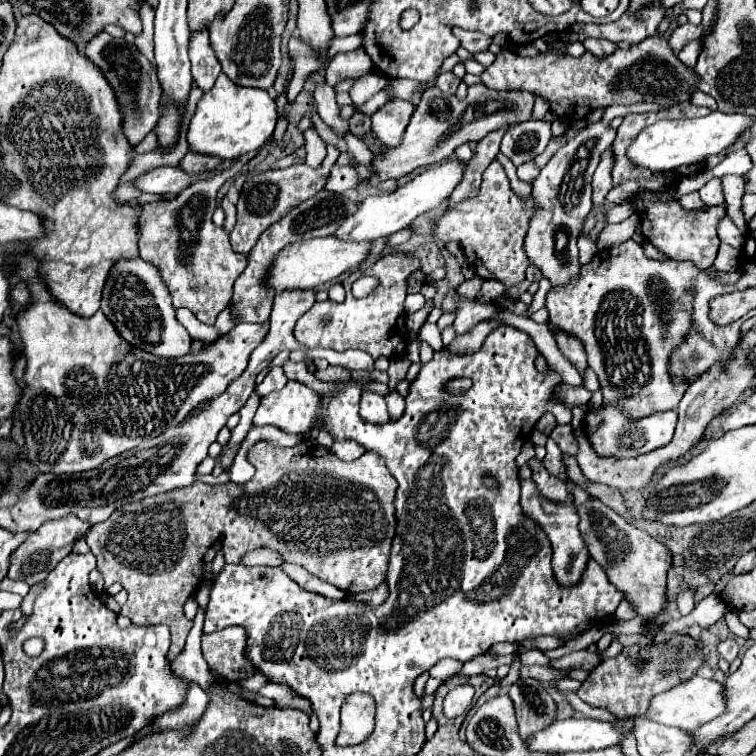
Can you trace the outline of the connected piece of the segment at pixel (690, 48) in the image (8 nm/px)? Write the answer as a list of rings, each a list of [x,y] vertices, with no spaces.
[[[691,40],[687,46],[683,46],[683,50],[677,56],[679,56],[681,62],[685,62],[687,68],[693,68],[695,62],[697,62],[699,50],[701,50],[701,42],[699,40]]]

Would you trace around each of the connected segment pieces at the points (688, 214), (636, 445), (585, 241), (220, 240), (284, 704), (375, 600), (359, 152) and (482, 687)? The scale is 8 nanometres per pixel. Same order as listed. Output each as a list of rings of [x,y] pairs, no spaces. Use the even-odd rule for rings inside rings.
[[[677,200],[673,202],[657,202],[651,204],[643,218],[641,218],[641,230],[643,236],[667,258],[671,260],[689,260],[697,268],[705,270],[713,266],[713,260],[719,250],[719,236],[717,236],[717,224],[721,220],[721,214],[725,214],[723,206],[709,208],[701,206],[697,210],[685,210]]]
[[[601,406],[597,410],[589,410],[583,418],[583,430],[589,438],[591,448],[601,456],[601,458],[635,458],[641,454],[647,454],[651,450],[657,450],[661,446],[667,446],[673,438],[677,422],[677,412],[667,410],[667,412],[655,412],[651,416],[633,420],[627,418],[619,408],[615,406]]]
[[[579,236],[577,238],[577,246],[579,246],[581,264],[587,264],[595,256],[595,242],[591,238],[587,238],[587,236]]]
[[[261,150],[243,154],[233,162],[231,168],[203,182],[195,182],[193,186],[183,190],[173,202],[159,200],[151,204],[141,204],[141,214],[137,220],[139,254],[165,270],[163,280],[171,288],[173,306],[189,308],[205,324],[215,324],[217,314],[231,300],[233,282],[245,270],[247,258],[245,254],[239,254],[231,248],[229,236],[211,220],[217,208],[217,192],[229,178],[237,176],[245,168],[245,164],[259,152]]]
[[[265,684],[263,688],[257,690],[257,694],[273,698],[277,708],[293,708],[293,710],[303,710],[307,714],[313,714],[313,710],[309,710],[309,702],[305,702],[305,698],[297,698],[295,694],[291,694],[291,690],[287,690],[287,686]]]
[[[383,583],[372,591],[352,595],[352,599],[377,607],[387,599],[387,596],[389,596],[389,589],[386,583]]]
[[[350,132],[344,134],[342,138],[345,140],[348,149],[352,152],[356,161],[361,166],[364,166],[366,170],[372,171],[373,154],[364,142]]]
[[[473,676],[473,678],[469,678],[465,684],[471,684],[473,688],[475,688],[475,694],[483,694],[489,686],[493,686],[495,684],[495,680],[493,678],[487,678],[487,676]]]

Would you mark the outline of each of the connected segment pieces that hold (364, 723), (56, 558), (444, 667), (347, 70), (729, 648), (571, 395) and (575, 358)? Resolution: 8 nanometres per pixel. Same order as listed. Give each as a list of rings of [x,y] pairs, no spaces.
[[[353,692],[347,696],[341,706],[341,730],[337,734],[337,746],[361,744],[371,736],[373,708],[375,700],[367,692]]]
[[[69,514],[65,518],[43,522],[43,526],[35,534],[29,534],[29,538],[11,554],[11,566],[9,566],[7,576],[11,580],[21,580],[27,584],[41,582],[73,550],[73,542],[77,542],[79,538],[83,538],[89,532],[89,528],[91,528],[89,522],[79,520],[73,514]]]
[[[444,658],[437,662],[430,670],[431,677],[438,678],[442,681],[446,680],[460,672],[463,663],[454,658]]]
[[[353,50],[353,52],[343,52],[337,54],[329,66],[325,68],[325,80],[329,86],[335,86],[341,82],[341,78],[361,78],[369,74],[373,68],[371,58],[365,56],[365,50]]]
[[[729,638],[729,640],[725,640],[725,642],[719,642],[717,650],[719,650],[721,658],[725,658],[727,662],[733,662],[733,660],[737,658],[737,652],[739,652],[739,646],[737,646],[735,638]]]
[[[562,383],[555,387],[555,396],[569,407],[575,407],[577,404],[587,404],[591,400],[591,392],[587,388],[573,388],[573,386]]]
[[[565,332],[555,334],[555,338],[557,338],[557,344],[559,344],[561,352],[571,360],[571,364],[579,370],[579,374],[583,374],[585,368],[587,368],[587,354],[585,354],[585,348],[583,348],[581,340],[575,338],[575,336],[569,336]]]

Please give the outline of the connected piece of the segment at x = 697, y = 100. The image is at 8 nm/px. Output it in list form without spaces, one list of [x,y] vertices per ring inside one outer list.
[[[693,90],[689,102],[691,102],[693,106],[707,106],[707,108],[711,108],[711,110],[717,110],[717,102],[715,102],[709,94],[699,92],[699,90]]]

